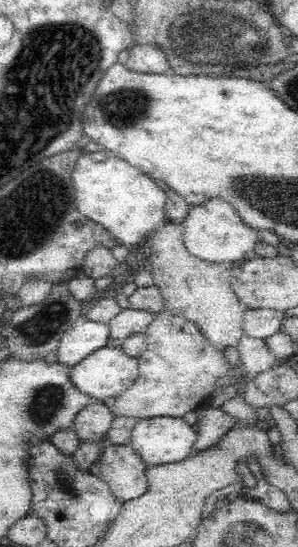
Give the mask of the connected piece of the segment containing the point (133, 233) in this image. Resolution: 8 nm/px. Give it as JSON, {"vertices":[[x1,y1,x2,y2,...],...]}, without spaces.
{"vertices":[[106,149,77,155,72,171,77,209,102,224,120,244,137,246,143,236,165,221,166,195,159,183]]}

